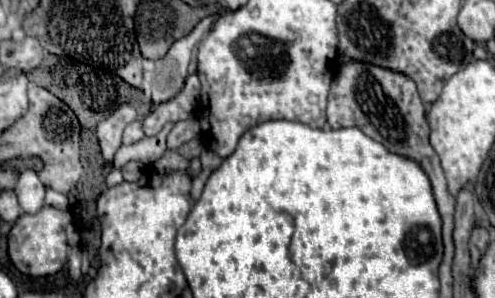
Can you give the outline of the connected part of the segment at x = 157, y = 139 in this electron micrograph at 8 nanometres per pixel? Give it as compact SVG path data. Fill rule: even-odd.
M173 123L166 124L162 132L156 134L156 136L152 136L152 138L142 138L138 144L122 146L122 148L116 152L114 160L112 160L114 168L120 170L120 168L124 168L130 160L138 160L138 162L142 162L142 164L152 164L154 160L158 160L158 158L164 154L164 150L166 150L166 136L168 136L173 126Z

